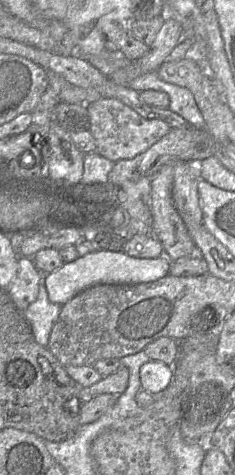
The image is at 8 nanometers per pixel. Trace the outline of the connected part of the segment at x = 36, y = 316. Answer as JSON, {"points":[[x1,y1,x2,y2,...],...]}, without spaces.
{"points":[[40,273,39,293,34,302,32,302,24,311,25,318,29,322,35,341,46,347,49,341,50,333,62,305,49,301,45,286,45,277,49,273]]}

